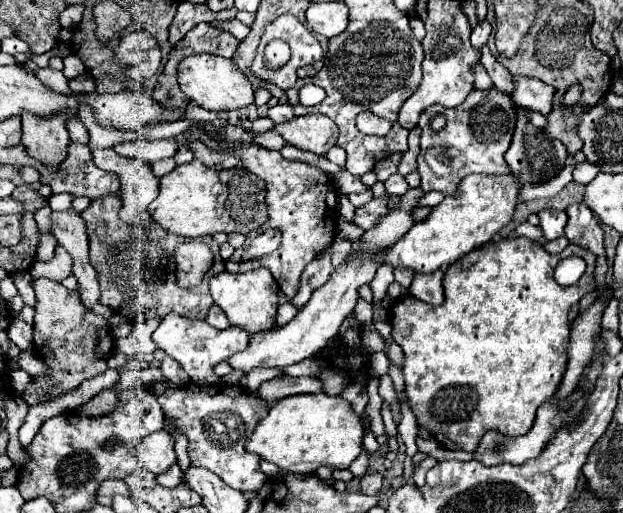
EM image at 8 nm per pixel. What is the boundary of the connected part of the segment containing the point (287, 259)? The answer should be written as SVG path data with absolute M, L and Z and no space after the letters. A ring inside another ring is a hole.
M238 144L234 154L242 160L244 170L256 174L266 184L266 202L268 202L268 222L266 228L278 228L282 232L280 248L258 262L240 262L242 250L236 250L230 260L224 262L226 272L238 274L256 266L264 266L272 272L276 282L280 282L281 291L292 298L299 287L300 276L316 256L320 256L334 240L334 228L338 220L338 194L332 186L332 178L316 166L304 164L300 160L286 160L280 152L258 148L254 144Z

